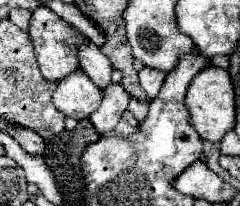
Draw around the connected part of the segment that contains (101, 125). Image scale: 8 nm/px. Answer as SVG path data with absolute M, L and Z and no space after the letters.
M110 82L110 84L104 88L102 104L100 104L98 110L90 116L90 120L92 120L92 124L96 126L98 134L106 134L106 132L114 130L114 126L116 126L118 120L122 118L124 110L128 108L128 102L130 102L130 96L128 96L128 92L122 88L122 84Z

